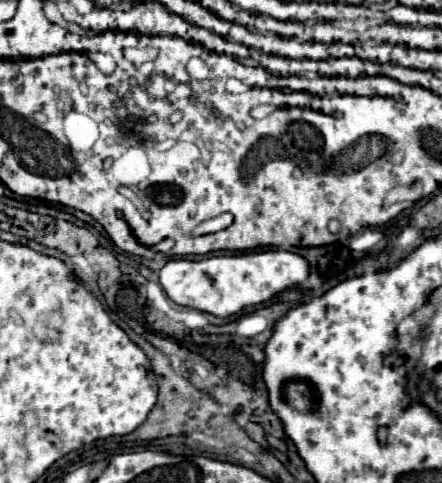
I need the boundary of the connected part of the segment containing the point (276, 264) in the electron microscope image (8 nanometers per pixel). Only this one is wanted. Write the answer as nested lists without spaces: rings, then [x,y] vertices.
[[[264,250],[240,256],[210,256],[204,260],[170,260],[158,276],[162,288],[176,304],[228,318],[248,306],[268,302],[288,288],[300,286],[310,276],[310,264],[294,252]]]

